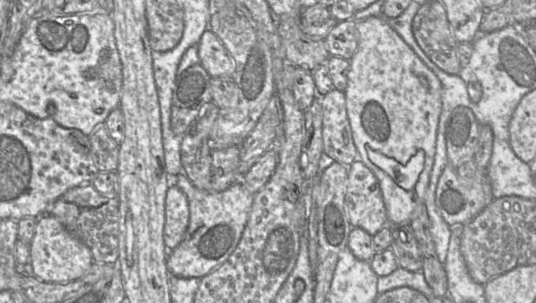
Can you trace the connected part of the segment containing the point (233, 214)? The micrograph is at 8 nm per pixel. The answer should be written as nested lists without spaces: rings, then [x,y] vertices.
[[[183,172],[173,177],[171,184],[178,186],[186,195],[189,202],[190,217],[187,230],[180,244],[173,250],[169,250],[169,253],[167,251],[166,266],[168,272],[175,276],[202,278],[225,262],[236,248],[248,221],[255,193],[250,192],[242,182],[237,182],[222,192],[200,190]]]

